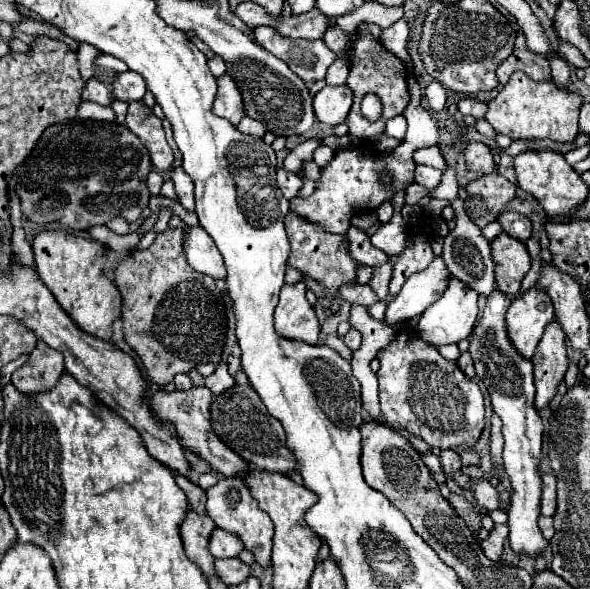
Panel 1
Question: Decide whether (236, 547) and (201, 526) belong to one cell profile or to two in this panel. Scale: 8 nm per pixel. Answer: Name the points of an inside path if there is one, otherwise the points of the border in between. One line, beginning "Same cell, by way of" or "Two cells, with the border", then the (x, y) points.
Two cells, with the border (215, 558), (213, 557), (212, 553), (209, 553), (208, 544), (210, 534), (213, 532), (213, 529), (215, 529), (216, 526)

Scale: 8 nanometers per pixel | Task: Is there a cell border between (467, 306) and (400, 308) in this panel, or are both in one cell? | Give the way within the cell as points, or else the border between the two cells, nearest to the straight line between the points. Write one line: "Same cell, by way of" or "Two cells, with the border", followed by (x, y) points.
Two cells, with the border (420, 316), (425, 312), (425, 309), (429, 308), (429, 305), (432, 305), (441, 298), (441, 295), (449, 286), (450, 278), (454, 276)

